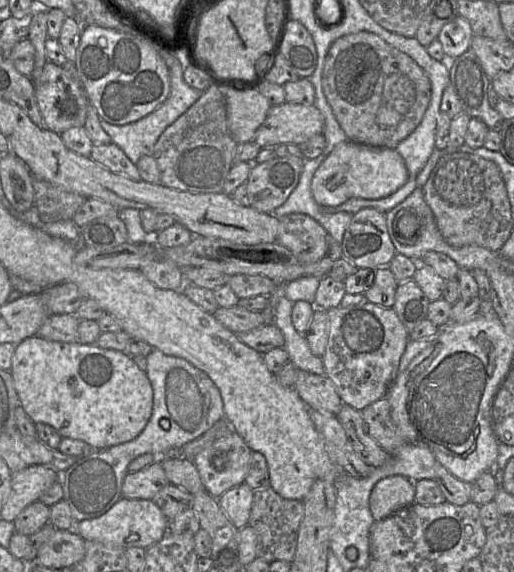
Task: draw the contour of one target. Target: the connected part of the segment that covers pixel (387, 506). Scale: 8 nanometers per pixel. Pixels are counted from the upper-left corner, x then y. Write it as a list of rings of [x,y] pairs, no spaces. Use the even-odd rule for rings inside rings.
[[[401,475],[383,478],[372,489],[369,503],[374,522],[383,520],[415,503],[414,482]]]

